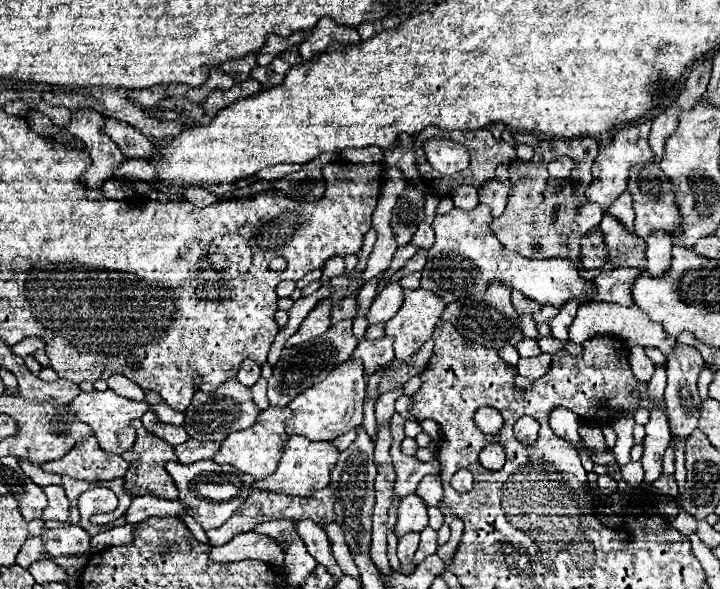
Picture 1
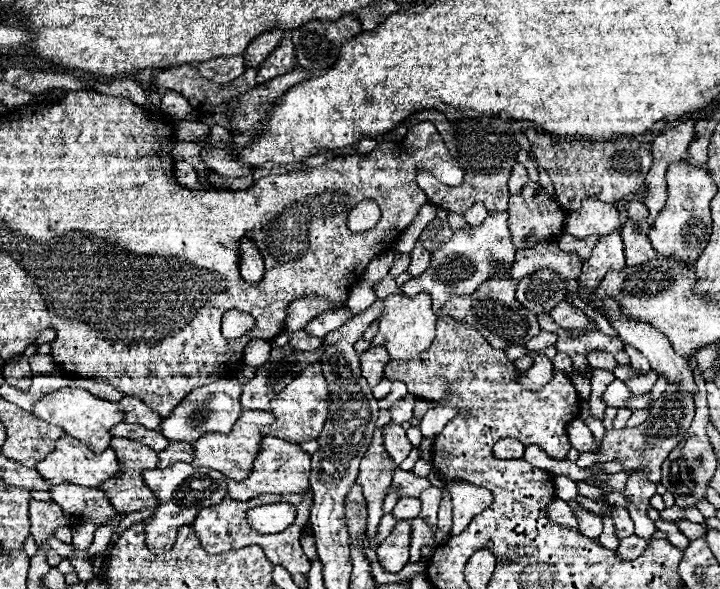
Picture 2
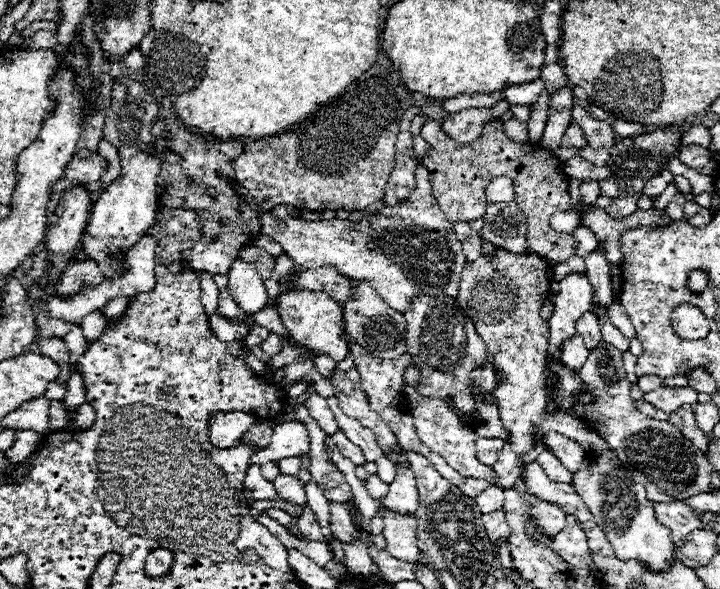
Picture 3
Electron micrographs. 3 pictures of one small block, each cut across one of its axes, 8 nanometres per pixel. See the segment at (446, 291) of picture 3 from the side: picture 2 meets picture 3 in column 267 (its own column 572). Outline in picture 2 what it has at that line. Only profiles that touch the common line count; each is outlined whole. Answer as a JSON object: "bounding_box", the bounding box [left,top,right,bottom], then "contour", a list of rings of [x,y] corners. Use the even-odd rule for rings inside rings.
{"bounding_box":[566,196,620,238],"contour":[[[586,196],[576,212],[566,216],[566,232],[576,238],[586,238],[592,234],[606,236],[620,228],[616,204],[602,202],[594,196]]]}

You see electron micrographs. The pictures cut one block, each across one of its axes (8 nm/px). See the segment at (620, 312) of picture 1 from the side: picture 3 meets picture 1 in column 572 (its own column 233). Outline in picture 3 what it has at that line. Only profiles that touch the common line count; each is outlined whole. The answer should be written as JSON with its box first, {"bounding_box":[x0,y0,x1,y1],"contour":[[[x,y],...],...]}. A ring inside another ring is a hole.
{"bounding_box":[210,312,254,342],"contour":[[[218,312],[210,316],[210,328],[212,328],[214,336],[224,342],[244,342],[246,336],[250,334],[252,326],[254,326],[252,316],[246,316],[246,322],[228,320],[228,318],[220,316]]]}

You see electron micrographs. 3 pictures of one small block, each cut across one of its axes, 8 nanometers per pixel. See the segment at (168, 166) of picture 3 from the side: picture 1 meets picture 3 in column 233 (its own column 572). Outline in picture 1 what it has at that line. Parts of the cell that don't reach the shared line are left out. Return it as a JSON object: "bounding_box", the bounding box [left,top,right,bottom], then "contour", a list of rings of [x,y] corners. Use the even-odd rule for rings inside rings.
{"bounding_box":[490,138,602,268],"contour":[[[594,138],[584,140],[544,140],[534,148],[534,158],[528,162],[514,160],[510,172],[510,196],[500,218],[490,222],[494,236],[508,248],[526,258],[564,258],[580,268],[580,238],[596,228],[602,220],[602,208],[588,202],[586,188],[592,184],[592,164],[598,156]],[[558,156],[576,156],[580,178],[552,180],[548,176],[548,162]]]}

